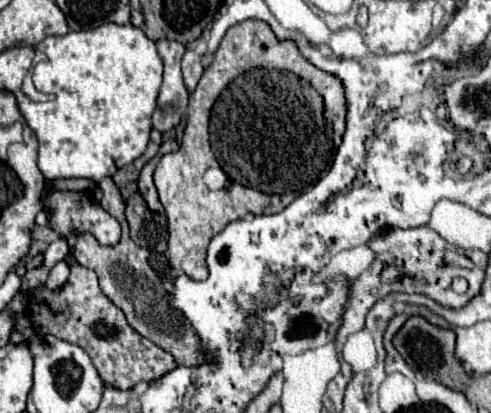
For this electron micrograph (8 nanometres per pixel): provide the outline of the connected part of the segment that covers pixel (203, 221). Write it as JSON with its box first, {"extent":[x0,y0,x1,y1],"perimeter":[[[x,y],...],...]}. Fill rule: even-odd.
{"extent":[154,19,348,281],"perimeter":[[[248,19],[228,29],[212,63],[190,95],[188,125],[180,149],[164,155],[154,171],[154,185],[168,215],[168,253],[172,267],[182,269],[196,281],[206,279],[206,251],[214,235],[246,213],[266,213],[264,193],[302,193],[326,173],[334,155],[334,145],[326,135],[322,97],[310,85],[324,97],[324,117],[332,121],[338,145],[346,129],[348,109],[344,83],[336,75],[304,59],[292,39],[280,41],[264,21]],[[214,155],[226,175],[238,183],[228,181],[220,191],[210,191],[206,187],[202,177],[208,167],[216,167]]]}

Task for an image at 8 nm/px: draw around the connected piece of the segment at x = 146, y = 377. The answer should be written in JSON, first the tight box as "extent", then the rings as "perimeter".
{"extent":[28,263,176,391],"perimeter":[[[72,263],[70,277],[60,291],[48,291],[46,287],[30,291],[28,313],[40,335],[54,335],[68,343],[80,345],[90,355],[102,381],[116,389],[128,391],[140,381],[152,383],[176,369],[174,357],[138,335],[124,321],[124,313],[102,295],[96,273],[78,263]]]}

